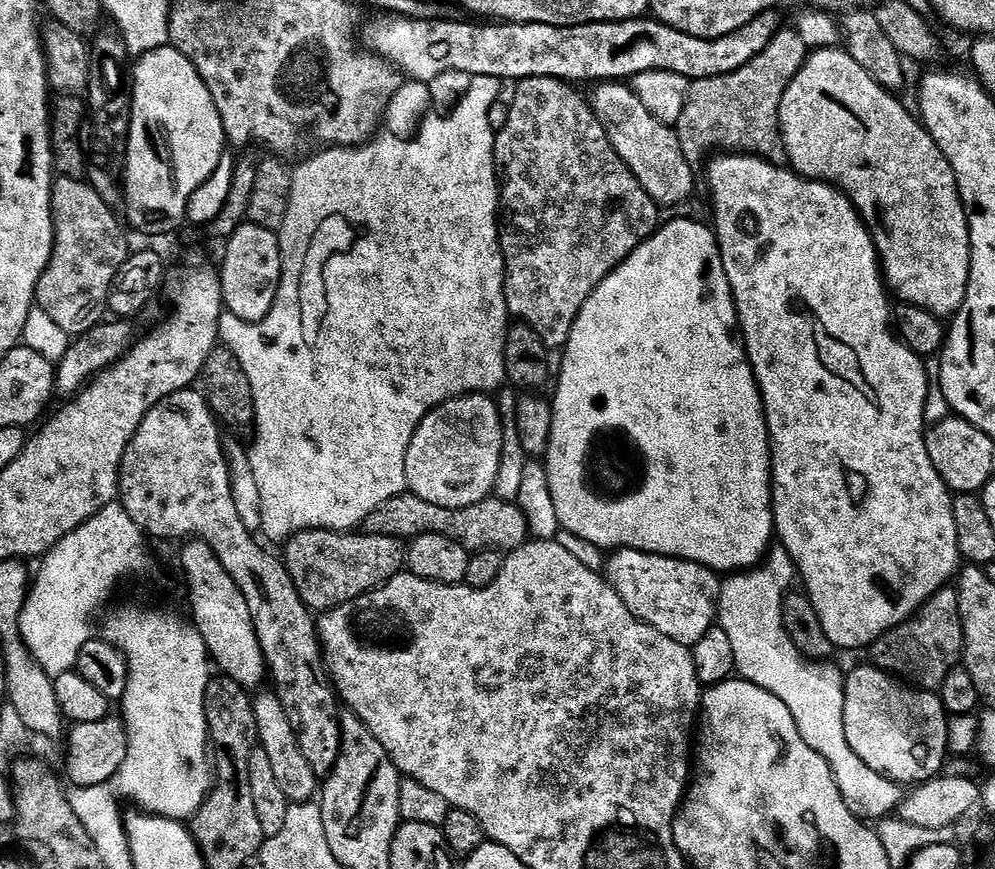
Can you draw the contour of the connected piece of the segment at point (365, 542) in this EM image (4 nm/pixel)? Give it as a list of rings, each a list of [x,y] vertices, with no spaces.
[[[310,529],[296,532],[285,544],[282,559],[302,603],[310,611],[323,614],[393,579],[398,572],[396,564],[406,558],[407,543],[398,536]]]

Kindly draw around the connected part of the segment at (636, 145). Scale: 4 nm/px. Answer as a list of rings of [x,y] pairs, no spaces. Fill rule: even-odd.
[[[608,82],[600,92],[599,115],[606,125],[616,152],[635,176],[635,183],[645,188],[649,201],[661,204],[676,204],[687,196],[692,188],[692,168],[687,164],[680,137],[672,132],[656,116],[644,109],[645,101],[624,82]]]

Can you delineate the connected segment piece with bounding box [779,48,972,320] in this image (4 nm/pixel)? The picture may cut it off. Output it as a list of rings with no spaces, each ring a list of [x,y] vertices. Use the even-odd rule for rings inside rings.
[[[832,48],[813,51],[781,96],[785,116],[785,122],[779,125],[782,148],[785,153],[788,151],[791,167],[801,177],[823,180],[852,201],[872,238],[885,287],[896,294],[896,300],[924,309],[939,320],[948,320],[961,308],[968,289],[972,257],[968,215],[957,190],[953,167],[927,128],[918,128],[918,140],[922,144],[908,149],[916,136],[904,129],[896,113],[895,98],[891,91],[881,88],[871,74],[862,70],[847,51]],[[944,274],[952,276],[952,280],[938,280]]]

